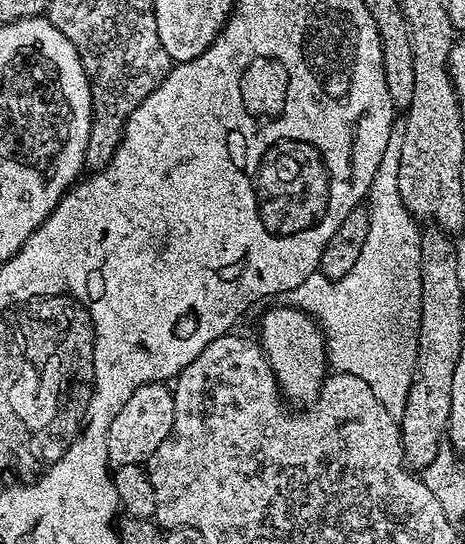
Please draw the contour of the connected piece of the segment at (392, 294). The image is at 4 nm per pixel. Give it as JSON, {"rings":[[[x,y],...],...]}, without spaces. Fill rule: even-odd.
{"rings":[[[393,125],[386,152],[382,152],[378,172],[374,172],[374,180],[366,193],[370,203],[370,233],[366,235],[366,244],[362,244],[358,264],[354,264],[346,276],[335,280],[318,276],[311,283],[313,292],[320,294],[326,306],[322,310],[322,329],[329,367],[366,380],[366,384],[370,384],[370,392],[382,400],[382,408],[397,420],[404,411],[416,363],[416,332],[420,328],[422,292],[422,230],[417,219],[402,204],[402,192],[398,192],[398,164],[402,160],[403,139],[403,125]]]}

